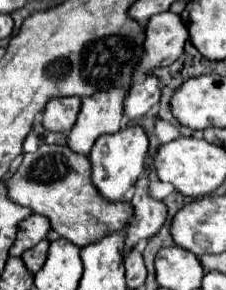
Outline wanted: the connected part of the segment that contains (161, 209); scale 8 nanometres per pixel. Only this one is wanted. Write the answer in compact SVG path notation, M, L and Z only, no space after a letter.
M145 169L145 173L135 183L135 195L131 199L131 205L135 209L135 219L127 227L125 251L133 249L139 239L153 237L161 229L167 217L165 203L149 195L149 175L151 175L151 169Z

